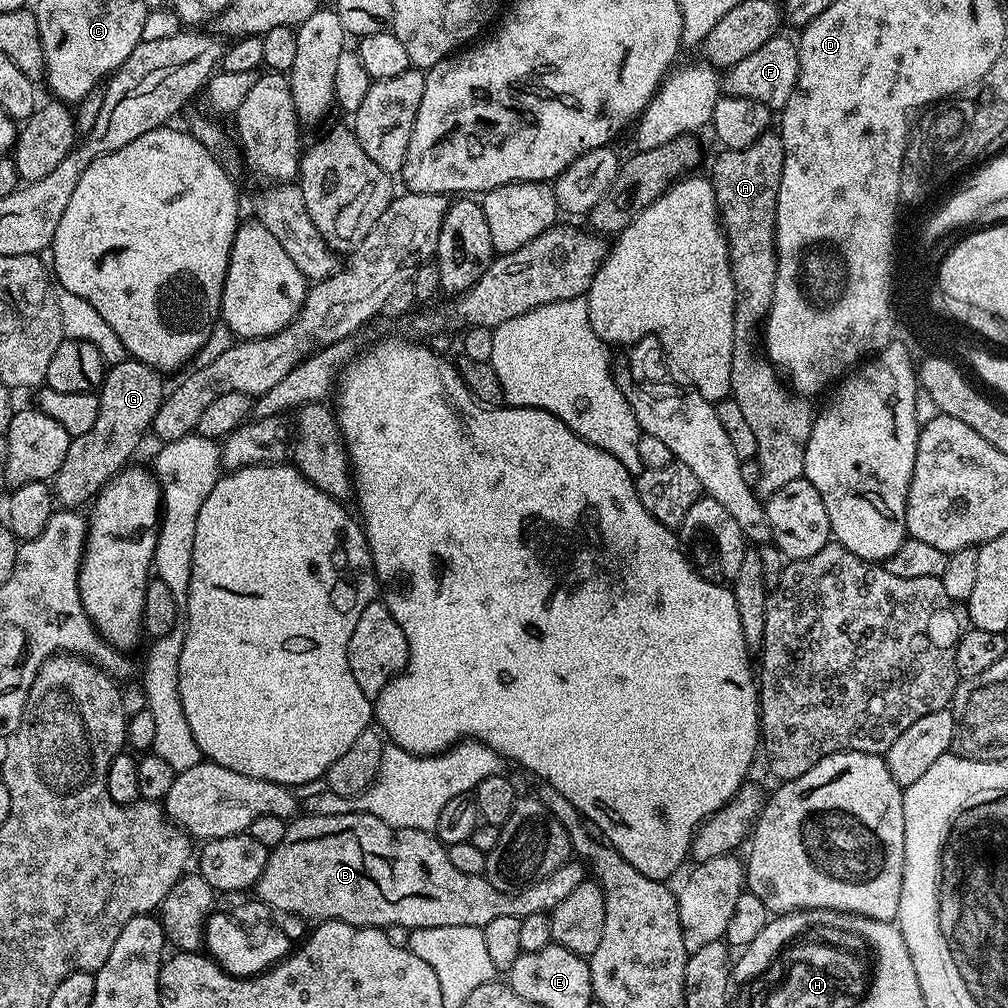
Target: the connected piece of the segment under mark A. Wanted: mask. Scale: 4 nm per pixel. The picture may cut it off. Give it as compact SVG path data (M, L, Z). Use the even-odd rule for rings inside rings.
M769 130L750 146L730 148L721 153L712 164L710 179L720 208L724 236L728 239L728 257L736 291L730 396L738 402L750 430L754 430L755 458L760 463L758 486L754 491L757 496L767 498L782 490L782 486L803 477L806 442L810 442L814 419L814 408L808 405L811 403L791 391L781 373L758 351L758 329L774 298L776 203L784 147L779 131Z

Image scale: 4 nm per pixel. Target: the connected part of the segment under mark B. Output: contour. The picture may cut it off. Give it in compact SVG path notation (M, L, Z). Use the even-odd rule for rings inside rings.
M369 812L302 816L289 823L286 838L282 838L278 846L270 849L268 861L254 892L277 913L289 912L292 916L301 916L311 922L341 920L359 928L381 930L411 930L434 926L474 926L484 929L490 922L494 922L494 918L523 920L530 914L550 914L558 902L564 901L586 879L585 865L579 859L569 858L565 864L558 866L558 870L546 874L546 878L538 878L538 882L525 888L503 892L495 888L485 875L462 874L462 870L457 870L450 863L447 847L432 832L391 828L382 822L382 818L374 818L374 814Z

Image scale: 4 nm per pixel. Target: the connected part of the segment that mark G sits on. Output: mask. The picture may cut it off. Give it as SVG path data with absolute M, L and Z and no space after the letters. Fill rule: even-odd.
M131 358L111 365L98 389L98 418L86 434L72 437L66 459L54 477L54 500L68 510L87 505L100 489L129 463L140 439L149 435L152 420L158 414L166 395L165 377L146 362Z

